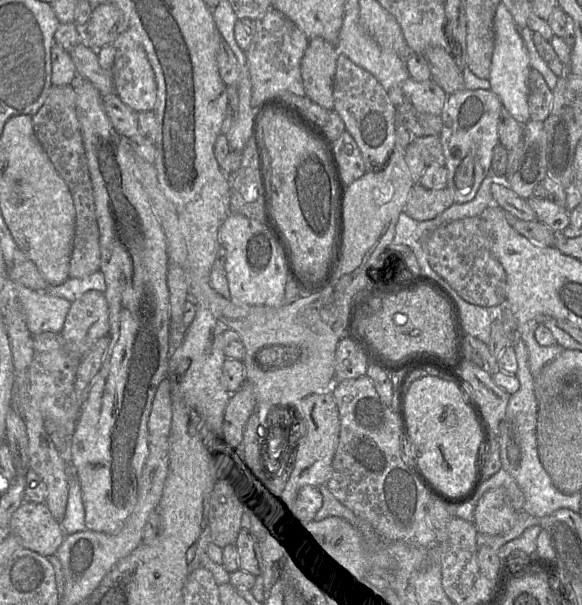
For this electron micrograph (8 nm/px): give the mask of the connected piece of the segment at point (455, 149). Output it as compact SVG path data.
M465 88L448 96L441 114L443 125L439 137L445 156L445 167L448 172L447 186L453 194L454 203L472 200L484 179L491 173L494 150L499 143L499 120L502 107L501 100L491 90Z

